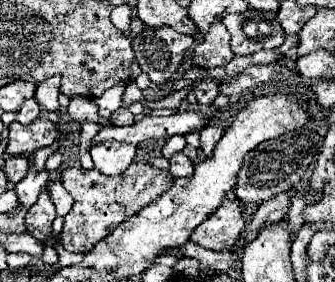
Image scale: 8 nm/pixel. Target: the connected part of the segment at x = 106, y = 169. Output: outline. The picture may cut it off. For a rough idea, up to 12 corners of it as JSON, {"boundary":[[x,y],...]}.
{"boundary":[[105,141],[91,149],[95,169],[115,177],[133,163],[135,145]]}

